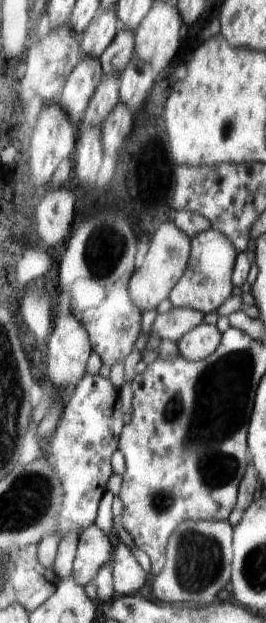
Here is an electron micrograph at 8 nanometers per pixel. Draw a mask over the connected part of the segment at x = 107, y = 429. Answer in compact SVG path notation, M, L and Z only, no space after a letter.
M88 373L77 384L47 447L51 463L60 474L66 492L62 514L58 520L60 538L68 534L82 536L90 526L94 526L100 504L108 494L108 482L114 476L112 456L121 448L121 438L127 425L124 424L124 416L126 412L121 390L114 386L111 378Z

